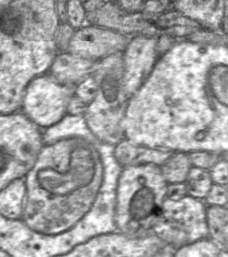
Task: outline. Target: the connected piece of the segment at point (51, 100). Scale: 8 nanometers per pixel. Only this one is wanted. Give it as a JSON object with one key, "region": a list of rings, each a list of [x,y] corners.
{"region":[[[49,72],[39,75],[27,85],[20,111],[41,128],[48,128],[67,114],[67,105],[75,95],[76,86],[77,84],[59,81]]]}

